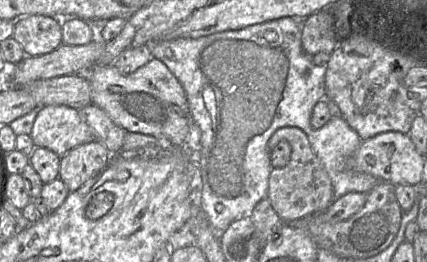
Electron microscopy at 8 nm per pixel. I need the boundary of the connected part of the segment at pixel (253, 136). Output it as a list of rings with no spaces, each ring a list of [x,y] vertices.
[[[282,17],[196,39],[156,40],[147,44],[150,45],[153,58],[165,63],[181,83],[188,99],[191,121],[199,127],[199,167],[203,181],[202,209],[218,233],[224,232],[236,220],[251,217],[255,206],[267,197],[269,177],[273,169],[268,142],[272,135],[283,127],[297,127],[307,134],[315,155],[330,177],[334,199],[352,192],[367,194],[380,182],[384,182],[351,167],[351,157],[362,140],[343,118],[332,117],[320,129],[311,126],[314,106],[321,100],[327,100],[325,92],[327,68],[315,65],[313,56],[302,48],[301,35],[305,19]]]

